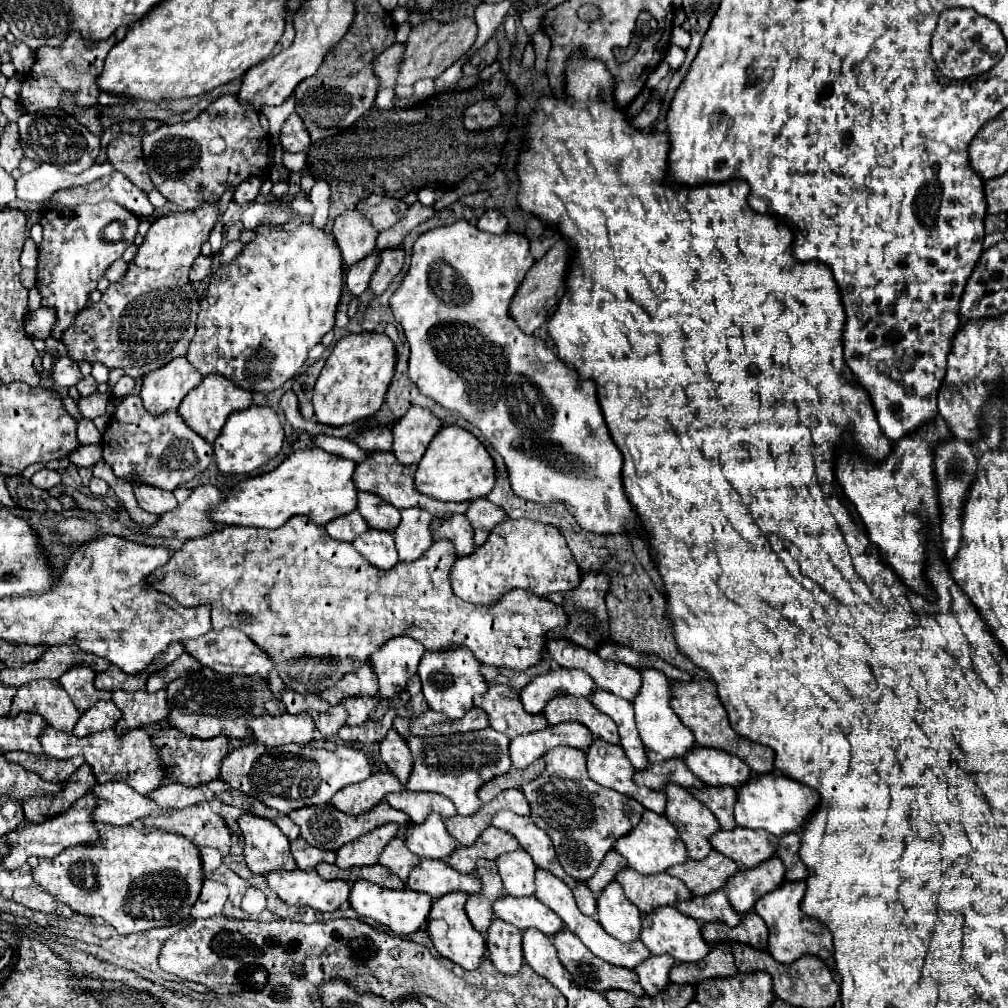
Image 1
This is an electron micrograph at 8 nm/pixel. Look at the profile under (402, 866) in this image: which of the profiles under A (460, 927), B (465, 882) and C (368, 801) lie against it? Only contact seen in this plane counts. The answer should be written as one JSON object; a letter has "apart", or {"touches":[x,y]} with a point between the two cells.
{"A":"apart","B":{"touches":[412,869]},"C":"apart"}

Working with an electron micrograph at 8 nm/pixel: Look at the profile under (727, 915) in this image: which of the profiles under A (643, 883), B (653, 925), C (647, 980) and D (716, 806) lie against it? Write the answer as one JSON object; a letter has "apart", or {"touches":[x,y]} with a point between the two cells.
{"A":{"touches":[684,900]},"B":{"touches":[686,914]},"C":"apart","D":"apart"}

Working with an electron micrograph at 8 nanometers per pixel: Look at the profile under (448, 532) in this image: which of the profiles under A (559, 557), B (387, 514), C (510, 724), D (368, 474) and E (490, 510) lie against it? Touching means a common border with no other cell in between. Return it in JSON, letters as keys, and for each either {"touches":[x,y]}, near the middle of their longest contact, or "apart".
{"A":{"touches":[467,554]},"B":"apart","C":"apart","D":{"touches":[448,514]},"E":{"touches":[471,527]}}

